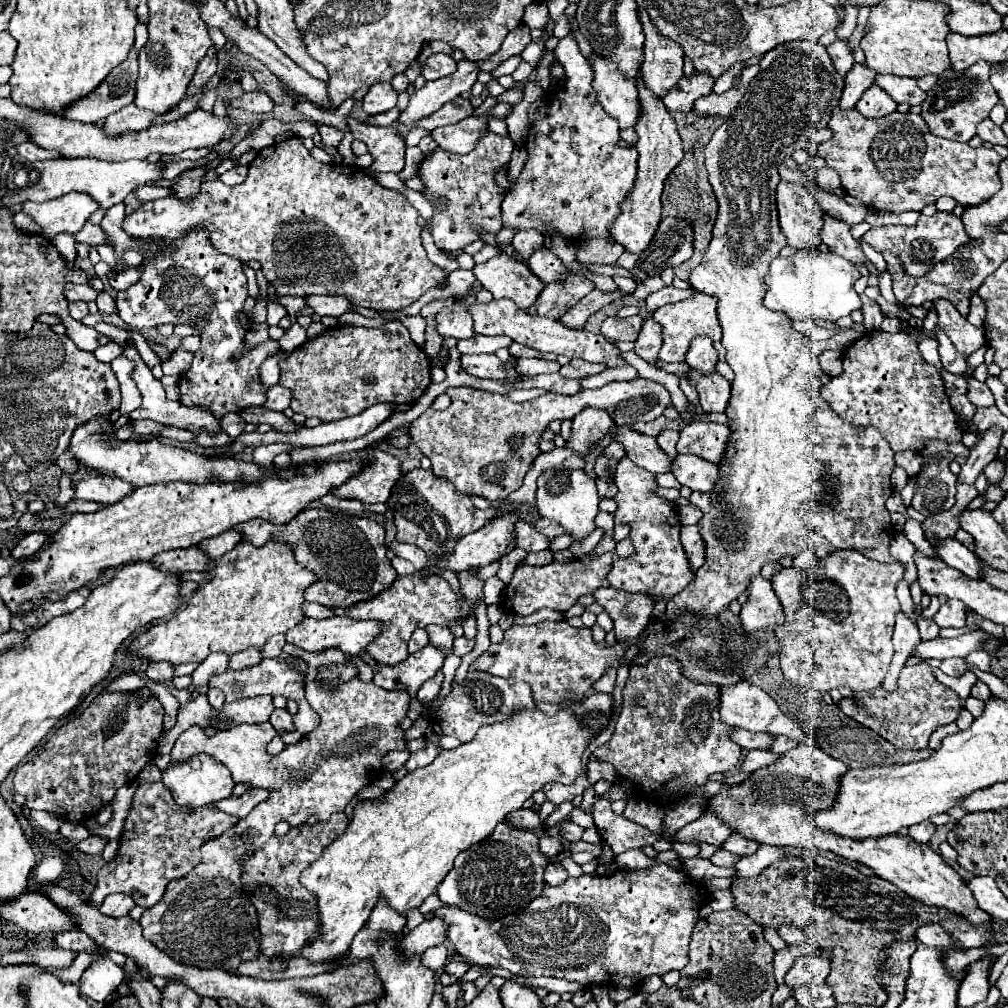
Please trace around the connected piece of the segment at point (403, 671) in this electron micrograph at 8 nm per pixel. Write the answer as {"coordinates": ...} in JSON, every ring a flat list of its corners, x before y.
{"coordinates":[[428,644,424,650,410,654,400,666,380,666,380,670,374,674,374,684,382,686,384,690,404,690,414,698,420,686,430,680,442,668,442,664,444,658,440,658,440,652]]}

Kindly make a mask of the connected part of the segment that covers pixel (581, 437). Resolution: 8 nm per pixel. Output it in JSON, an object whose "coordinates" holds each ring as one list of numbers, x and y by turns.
{"coordinates":[[586,406,572,418,572,438,566,442,566,448,576,450,580,456,588,454,592,442,602,440,612,424,614,422,604,408]]}

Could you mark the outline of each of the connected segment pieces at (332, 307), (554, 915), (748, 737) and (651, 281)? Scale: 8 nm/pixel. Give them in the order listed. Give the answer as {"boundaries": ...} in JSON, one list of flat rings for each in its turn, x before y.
{"boundaries":[[[306,296,306,304,320,316,342,316,344,312,350,312,348,302,344,298,328,298,328,296]],[[656,862,646,870,618,870,616,874,604,878,604,876,590,876,590,874,582,874,578,878,568,876,564,884,560,886,550,886,546,884,542,894,538,898,534,898,534,902,530,902,524,910,508,914,504,918,492,920,492,918,480,918,474,914,468,914,464,910,458,908,440,908,434,914,444,918,448,924,448,940,454,944,456,952,466,958,472,964,484,964,484,966,494,966,494,968,504,968,512,974,520,974,520,976,552,976,552,978,564,978,568,982,580,982,584,986,592,986,592,984,600,984,600,986,626,986,626,988,636,988,644,978,658,974,662,976,668,970,682,970,684,964,688,964,688,944,690,944,690,936,692,936,692,928,698,922,698,908,706,902,706,898,700,898,700,886,696,882,692,882,684,872,670,868,668,864]],[[734,728,730,732,730,738,740,744,746,750,752,748,768,748,772,744,772,736,764,734,764,732,750,732,750,730,742,730,742,728]],[[652,276,652,278,648,278,648,280,644,280,636,290,634,290,634,298,636,300,646,300,646,296,650,296,652,292,656,292,656,290,660,290,660,288,664,288,666,284,662,282,662,278,660,276]]]}

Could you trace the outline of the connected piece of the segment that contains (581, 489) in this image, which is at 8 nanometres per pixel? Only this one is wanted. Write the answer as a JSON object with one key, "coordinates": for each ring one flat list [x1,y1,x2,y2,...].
{"coordinates":[[550,468,540,474,538,490,536,490,536,506,544,518,550,518,566,528,568,534,574,536,576,542,586,538,596,526,594,518,598,514,598,492,596,482,582,470,564,470,564,468]]}

